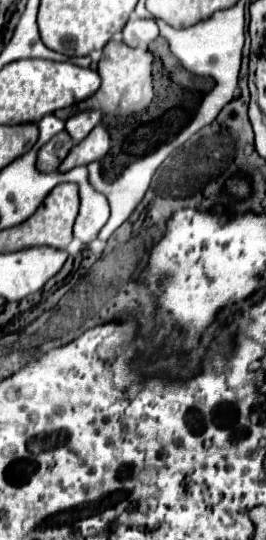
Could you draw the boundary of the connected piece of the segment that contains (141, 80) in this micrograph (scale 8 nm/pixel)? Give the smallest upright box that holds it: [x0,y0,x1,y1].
[78,40,154,116]

